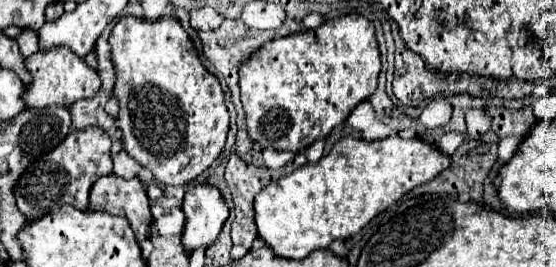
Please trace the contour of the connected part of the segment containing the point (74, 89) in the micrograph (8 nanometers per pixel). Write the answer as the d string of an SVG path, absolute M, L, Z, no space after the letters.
M57 47L51 51L37 51L25 59L25 67L31 73L31 83L25 87L25 93L23 93L27 107L35 107L35 109L49 107L49 105L69 107L79 99L93 97L101 87L101 79L97 71L89 69L85 65L85 59L77 57L71 49L65 49L65 47Z

